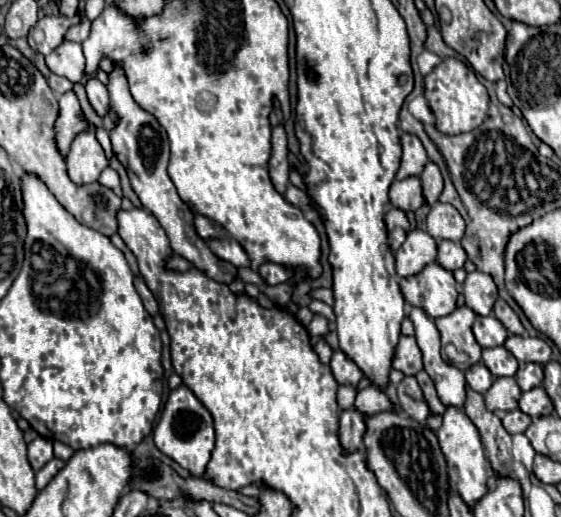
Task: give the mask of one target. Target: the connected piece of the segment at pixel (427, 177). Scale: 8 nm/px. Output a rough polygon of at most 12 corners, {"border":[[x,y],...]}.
{"border":[[435,163],[421,173],[423,197],[433,205],[443,191],[443,177]]}

